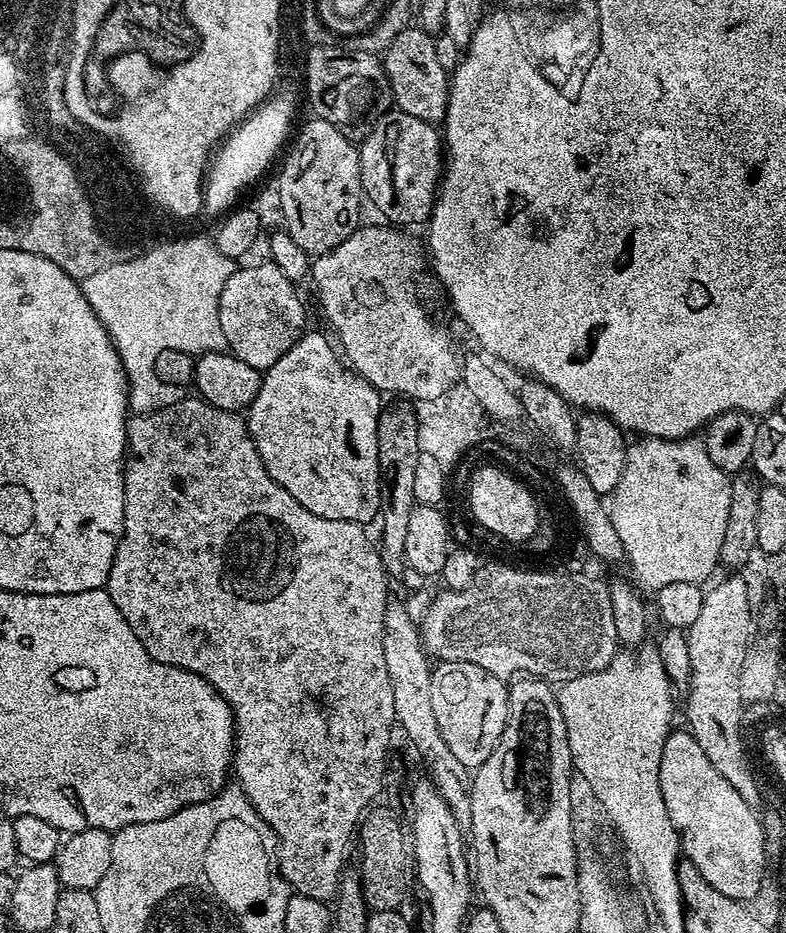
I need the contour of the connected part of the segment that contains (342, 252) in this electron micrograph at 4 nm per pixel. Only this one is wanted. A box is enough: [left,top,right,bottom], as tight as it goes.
[310,226,461,402]

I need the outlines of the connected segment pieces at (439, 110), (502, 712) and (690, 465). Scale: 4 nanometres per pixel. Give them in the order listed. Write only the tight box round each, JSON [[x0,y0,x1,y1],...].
[[382,26,448,124],[431,660,509,770],[610,438,730,590]]

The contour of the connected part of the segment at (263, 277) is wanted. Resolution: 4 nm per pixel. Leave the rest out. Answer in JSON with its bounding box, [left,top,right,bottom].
[220,262,306,370]

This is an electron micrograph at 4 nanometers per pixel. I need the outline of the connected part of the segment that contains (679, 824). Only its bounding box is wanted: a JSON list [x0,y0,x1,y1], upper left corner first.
[660,730,766,902]

